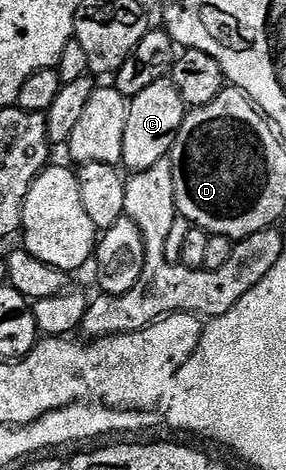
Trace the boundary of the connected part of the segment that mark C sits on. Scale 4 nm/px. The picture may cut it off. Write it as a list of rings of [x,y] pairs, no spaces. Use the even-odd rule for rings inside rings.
[[[168,79],[152,83],[152,87],[144,87],[140,95],[129,98],[128,119],[124,123],[124,155],[122,165],[127,170],[142,173],[148,167],[167,160],[170,148],[184,123],[188,106],[180,99],[180,91]]]

